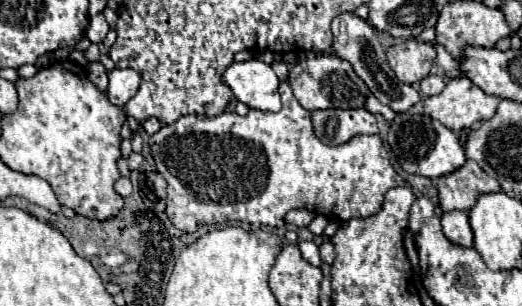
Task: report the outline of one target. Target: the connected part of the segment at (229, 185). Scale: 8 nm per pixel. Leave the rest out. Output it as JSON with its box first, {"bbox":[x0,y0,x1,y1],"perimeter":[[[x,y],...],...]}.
{"bbox":[149,82,405,232],"perimeter":[[[281,82],[281,102],[283,108],[273,114],[273,112],[261,112],[261,110],[249,110],[249,114],[239,116],[235,112],[223,112],[219,116],[207,116],[207,114],[189,114],[179,118],[175,124],[161,126],[159,132],[155,132],[149,140],[157,172],[167,180],[167,216],[173,222],[175,228],[185,230],[185,232],[195,232],[199,224],[223,224],[229,220],[239,220],[239,222],[249,222],[249,224],[265,224],[265,226],[283,226],[283,216],[289,210],[311,210],[315,214],[321,214],[329,220],[351,220],[351,218],[367,218],[379,212],[383,204],[383,196],[389,188],[395,186],[405,186],[405,180],[395,172],[395,168],[389,162],[389,154],[381,142],[379,136],[355,136],[345,144],[339,146],[327,146],[323,144],[311,126],[311,112],[307,112],[293,96],[291,88],[287,82]]]}

